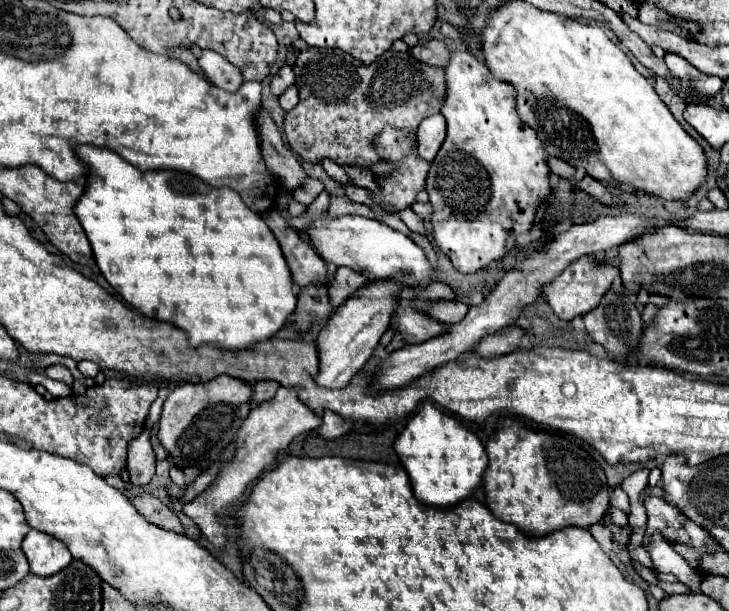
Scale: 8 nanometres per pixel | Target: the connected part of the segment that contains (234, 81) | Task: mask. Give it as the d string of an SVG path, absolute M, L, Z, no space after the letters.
M212 50L202 52L200 68L218 88L224 88L228 92L236 92L244 82L240 68L236 68L234 64L230 64L226 58L222 58L218 52L212 52Z

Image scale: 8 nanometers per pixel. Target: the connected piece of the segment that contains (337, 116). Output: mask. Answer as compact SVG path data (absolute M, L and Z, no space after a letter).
M308 48L302 50L294 64L296 74L296 86L300 90L300 104L290 110L284 118L284 134L288 138L290 148L302 156L308 162L320 162L322 158L330 158L336 164L358 164L368 168L370 162L380 162L380 156L374 148L374 136L384 126L396 126L396 128L408 128L416 132L418 124L430 116L440 112L446 96L446 76L444 68L420 64L414 56L408 52L384 52L374 64L366 66L354 56L328 48Z

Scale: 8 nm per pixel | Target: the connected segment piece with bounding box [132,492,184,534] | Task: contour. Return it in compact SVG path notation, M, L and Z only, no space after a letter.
M138 494L132 498L132 504L136 506L136 510L152 524L160 526L160 528L166 528L166 530L172 530L172 532L178 532L178 534L184 534L184 528L178 520L178 516L166 506L162 504L156 496L152 494Z

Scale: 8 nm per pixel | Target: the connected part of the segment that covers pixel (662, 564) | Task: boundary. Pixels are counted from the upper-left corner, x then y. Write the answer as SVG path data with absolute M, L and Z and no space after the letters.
M660 532L654 534L652 544L646 546L646 550L652 556L652 562L656 566L656 572L670 572L680 578L682 584L686 584L692 592L700 592L700 574L688 566L688 562L678 556L670 542L666 542Z

